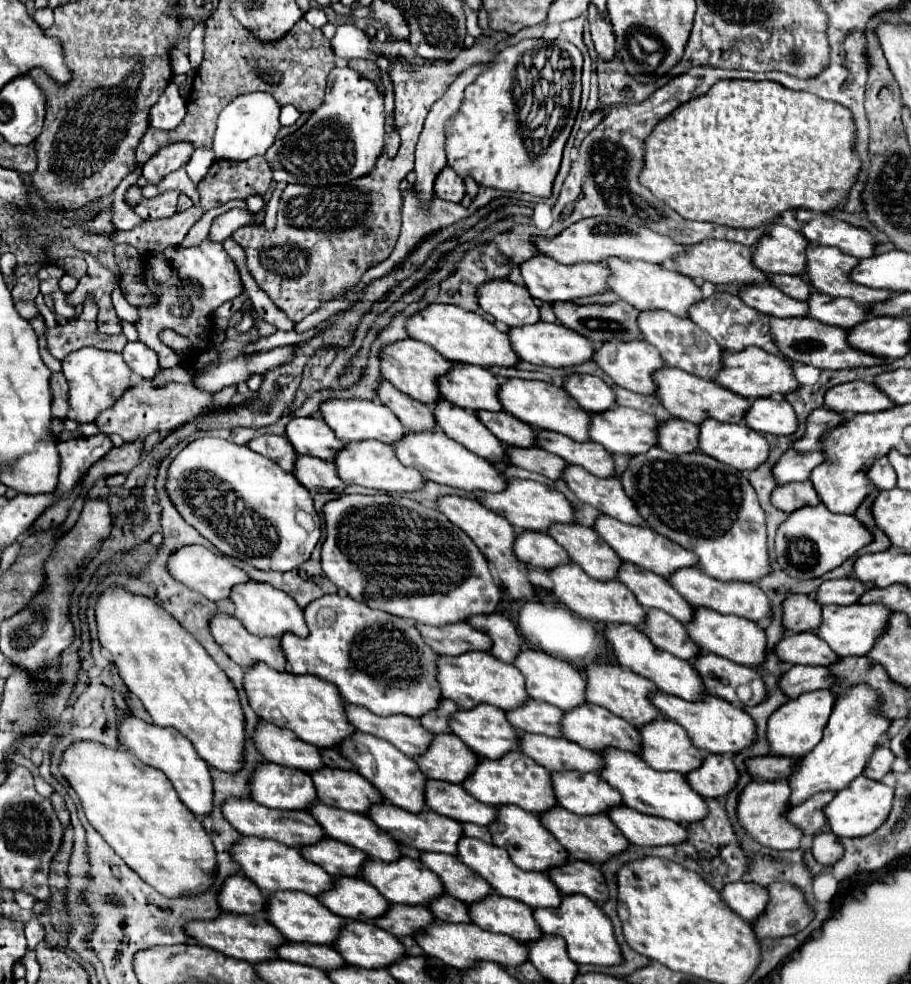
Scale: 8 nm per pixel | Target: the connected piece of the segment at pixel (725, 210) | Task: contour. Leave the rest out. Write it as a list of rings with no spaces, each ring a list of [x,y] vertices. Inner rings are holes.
[[[718,81],[704,97],[692,99],[690,103],[680,105],[670,117],[660,121],[656,129],[646,139],[646,163],[640,175],[640,183],[648,187],[654,197],[668,203],[674,211],[678,211],[684,219],[690,221],[710,221],[732,229],[756,229],[756,227],[768,227],[774,223],[776,217],[780,217],[784,211],[796,211],[796,209],[810,209],[816,213],[830,213],[836,209],[842,209],[848,201],[850,187],[858,181],[862,159],[856,153],[856,129],[854,129],[852,113],[846,111],[846,107],[836,103],[826,103],[824,99],[816,99],[816,95],[804,93],[804,91],[790,91],[774,81]]]

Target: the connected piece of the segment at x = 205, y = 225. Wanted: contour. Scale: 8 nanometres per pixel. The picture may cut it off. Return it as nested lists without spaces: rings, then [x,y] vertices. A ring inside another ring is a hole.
[[[230,201],[230,203],[222,205],[222,207],[216,207],[216,209],[208,211],[208,213],[188,231],[188,235],[186,235],[186,239],[180,243],[180,247],[194,247],[194,245],[200,245],[200,243],[208,237],[208,231],[210,231],[210,227],[212,227],[212,221],[214,221],[218,215],[222,215],[222,213],[234,209],[234,207],[246,209],[246,203],[244,203],[244,201]]]

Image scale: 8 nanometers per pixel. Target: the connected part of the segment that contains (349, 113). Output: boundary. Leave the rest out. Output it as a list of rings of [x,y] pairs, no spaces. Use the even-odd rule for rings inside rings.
[[[336,69],[334,83],[326,89],[322,107],[286,139],[276,141],[264,155],[272,167],[276,183],[296,183],[306,187],[342,185],[364,177],[374,169],[384,149],[384,97],[376,85],[362,79],[354,69]]]

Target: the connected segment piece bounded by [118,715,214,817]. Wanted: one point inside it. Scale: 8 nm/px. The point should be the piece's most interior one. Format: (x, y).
(162, 748)

